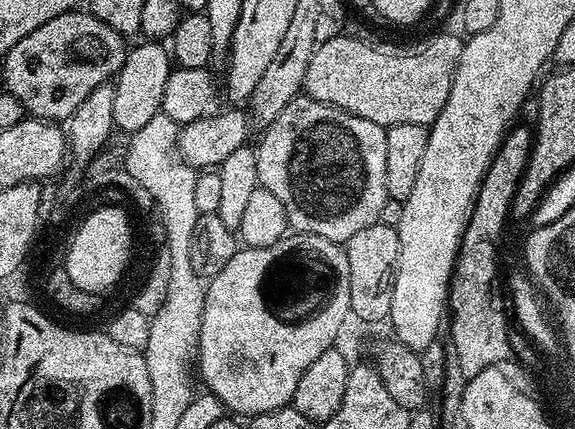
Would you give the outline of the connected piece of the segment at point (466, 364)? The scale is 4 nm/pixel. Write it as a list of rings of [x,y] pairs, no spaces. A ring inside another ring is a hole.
[[[509,127],[482,178],[472,215],[468,217],[460,248],[456,251],[456,265],[452,268],[452,282],[448,286],[446,308],[450,313],[450,320],[452,316],[450,348],[453,353],[456,351],[456,360],[465,377],[503,365],[503,360],[511,361],[514,356],[509,340],[510,316],[506,311],[506,296],[503,291],[500,293],[502,278],[500,282],[500,268],[496,265],[496,243],[504,232],[504,223],[510,220],[512,199],[532,153],[533,129],[516,127]]]

